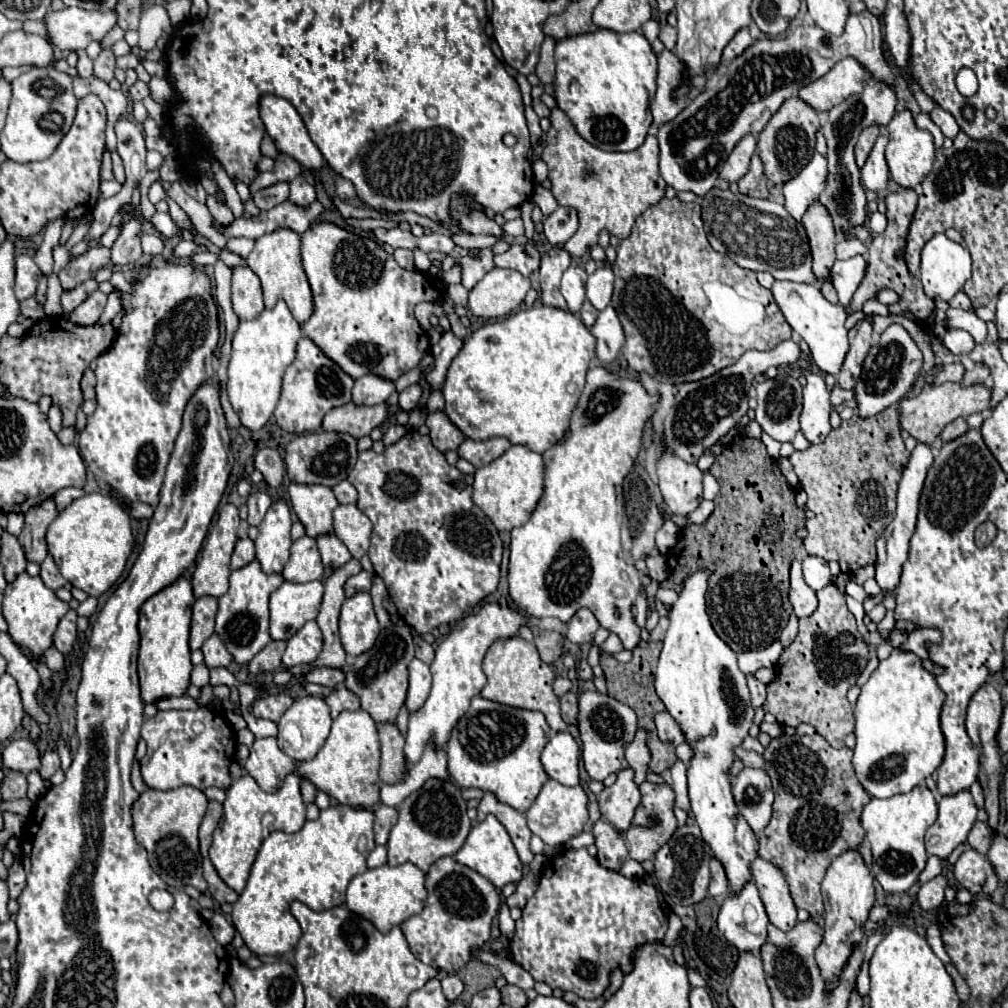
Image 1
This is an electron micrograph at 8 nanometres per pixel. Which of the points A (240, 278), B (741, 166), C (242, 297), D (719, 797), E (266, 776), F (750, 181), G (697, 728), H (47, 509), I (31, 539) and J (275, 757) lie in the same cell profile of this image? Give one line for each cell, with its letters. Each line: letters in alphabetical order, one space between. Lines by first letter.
A C
B
D G
E J
F
H I

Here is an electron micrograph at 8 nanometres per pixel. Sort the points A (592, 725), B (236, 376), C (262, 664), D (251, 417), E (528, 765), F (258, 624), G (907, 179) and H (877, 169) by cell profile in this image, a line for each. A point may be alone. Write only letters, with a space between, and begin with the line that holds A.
A
B D
C
E
F
G
H

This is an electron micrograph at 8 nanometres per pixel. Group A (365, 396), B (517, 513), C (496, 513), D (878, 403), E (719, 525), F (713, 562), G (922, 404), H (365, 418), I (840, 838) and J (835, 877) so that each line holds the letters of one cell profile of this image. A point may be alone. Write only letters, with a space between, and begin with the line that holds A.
A
B C
D
E F
G
H
I
J

